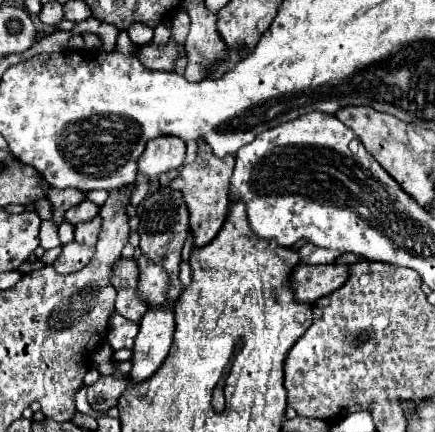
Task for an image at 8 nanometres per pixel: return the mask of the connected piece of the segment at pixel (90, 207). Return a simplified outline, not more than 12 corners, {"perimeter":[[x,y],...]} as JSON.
{"perimeter":[[90,200],[70,208],[66,222],[78,224],[92,220],[98,206]]}

